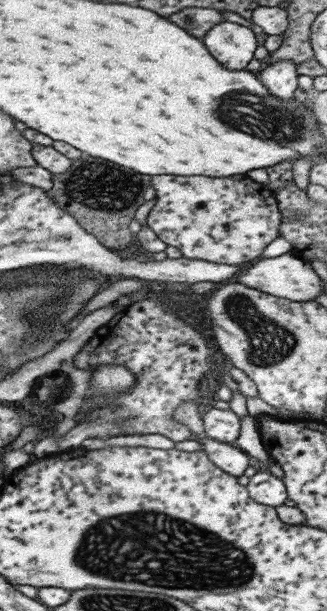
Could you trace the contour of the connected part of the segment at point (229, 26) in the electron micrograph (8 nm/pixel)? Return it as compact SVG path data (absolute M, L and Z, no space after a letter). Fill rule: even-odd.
M225 19L207 30L200 41L228 69L244 69L257 46L251 29Z

